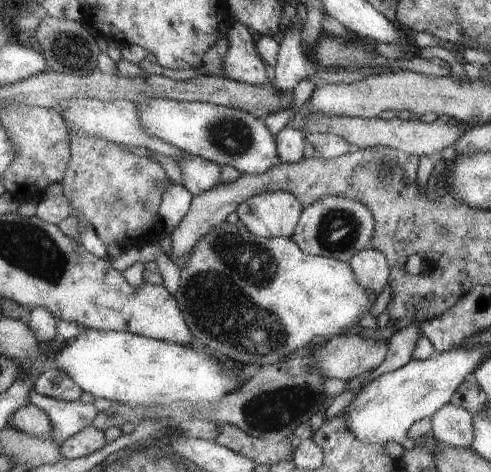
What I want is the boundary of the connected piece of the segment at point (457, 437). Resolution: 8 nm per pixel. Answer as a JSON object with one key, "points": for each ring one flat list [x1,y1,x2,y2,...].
{"points":[[446,403,431,416,433,436,443,444,470,448,474,442,475,421,468,410]]}

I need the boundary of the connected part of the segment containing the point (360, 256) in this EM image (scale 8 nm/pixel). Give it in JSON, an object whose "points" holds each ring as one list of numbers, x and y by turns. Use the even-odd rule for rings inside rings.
{"points":[[371,246,356,252,349,263,353,265,357,280,372,292,380,294,389,284,390,266,387,258]]}

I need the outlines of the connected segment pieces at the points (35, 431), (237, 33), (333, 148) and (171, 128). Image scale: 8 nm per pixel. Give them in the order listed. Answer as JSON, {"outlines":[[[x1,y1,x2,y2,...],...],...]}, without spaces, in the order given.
{"outlines":[[[28,403,22,408,18,408,8,420,8,425,20,432,26,432,30,436,50,437,53,432,53,424,50,424,49,416,40,408]],[[236,21,230,27,230,36,226,38,232,42,222,60,222,76,249,85,264,85,268,81,266,63,258,54,248,27]],[[308,133,304,157,332,160,346,153,356,152,359,148,348,144,344,138,335,133]],[[150,98,148,101,136,102,138,118,142,120,142,128,156,136,158,140,168,142,170,146,176,146,185,153,200,156,210,162,236,168,238,172,248,174,260,174,268,171,274,164,279,164,280,159,277,149,277,137,268,130,263,117,254,116,253,113,244,112,242,109,225,107,214,103,180,101,170,98]]]}

